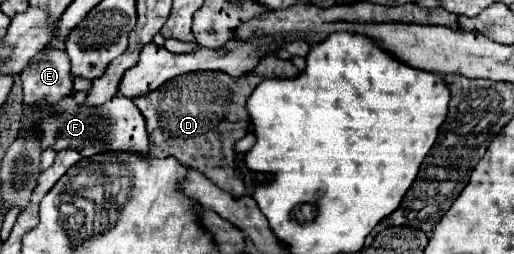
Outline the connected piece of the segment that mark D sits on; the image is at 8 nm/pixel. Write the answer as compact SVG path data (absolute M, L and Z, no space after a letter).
M268 55L258 63L258 67L252 73L244 75L242 79L232 79L230 75L220 73L220 71L188 73L188 75L180 75L180 77L166 81L162 87L158 87L146 95L134 97L132 101L136 103L136 107L142 111L144 119L146 119L146 131L150 137L150 157L176 157L176 159L180 159L180 163L188 163L188 167L192 167L200 173L214 173L216 185L220 185L226 191L234 191L234 169L232 169L234 155L228 153L220 131L240 131L240 137L244 137L248 133L246 101L252 95L252 91L264 79L272 79L272 77L294 79L298 75L300 75L300 71L290 61L280 59L276 55Z

